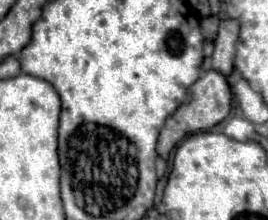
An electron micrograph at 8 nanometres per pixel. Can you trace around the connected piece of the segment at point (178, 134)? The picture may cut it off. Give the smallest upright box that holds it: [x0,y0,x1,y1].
[158,71,232,159]

